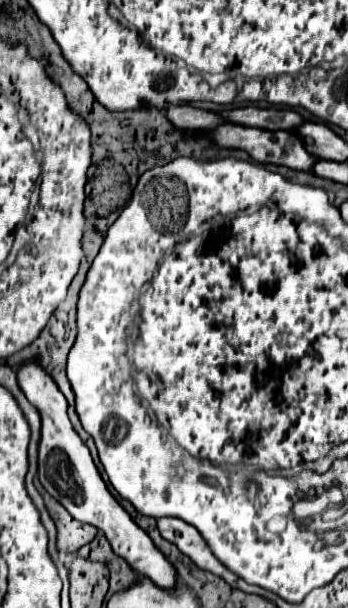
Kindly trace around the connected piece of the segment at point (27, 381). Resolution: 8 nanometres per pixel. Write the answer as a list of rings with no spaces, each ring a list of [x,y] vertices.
[[[24,361],[18,367],[16,377],[26,399],[38,409],[42,417],[42,437],[40,437],[40,451],[38,451],[38,479],[42,487],[56,501],[60,501],[74,519],[102,529],[112,545],[112,551],[118,557],[122,557],[138,575],[150,579],[156,587],[162,587],[166,591],[176,589],[178,575],[174,565],[164,559],[164,555],[154,547],[148,535],[130,519],[130,515],[118,505],[118,501],[106,489],[106,483],[102,481],[90,457],[88,447],[72,429],[72,423],[66,415],[68,403],[60,393],[60,389],[56,387],[56,383],[50,379],[50,375],[46,375],[46,371],[38,363]]]

